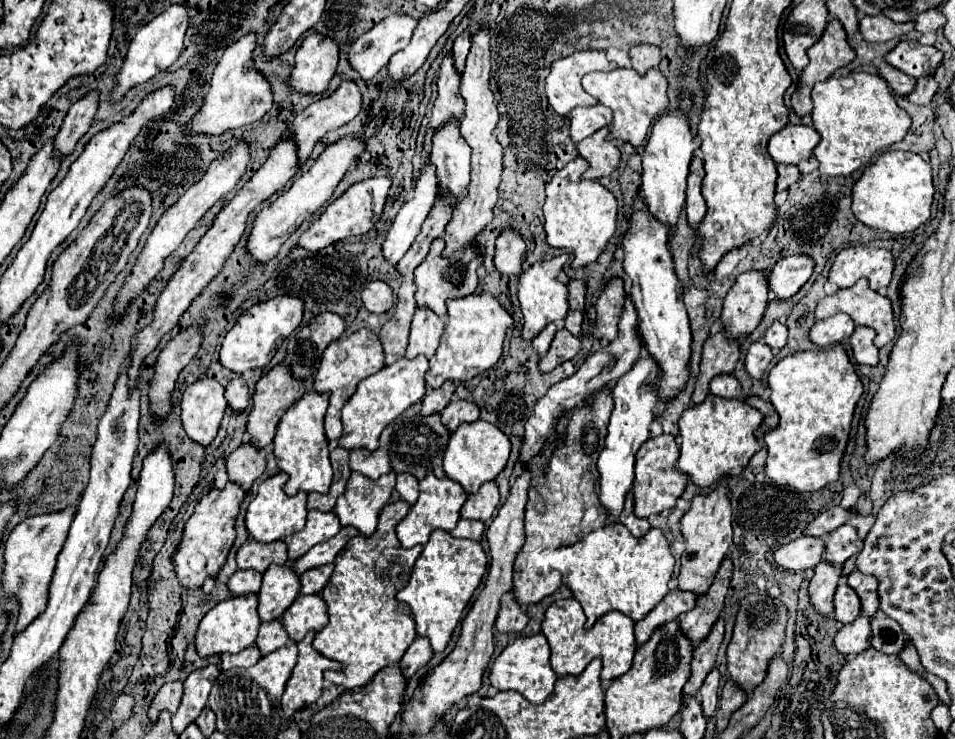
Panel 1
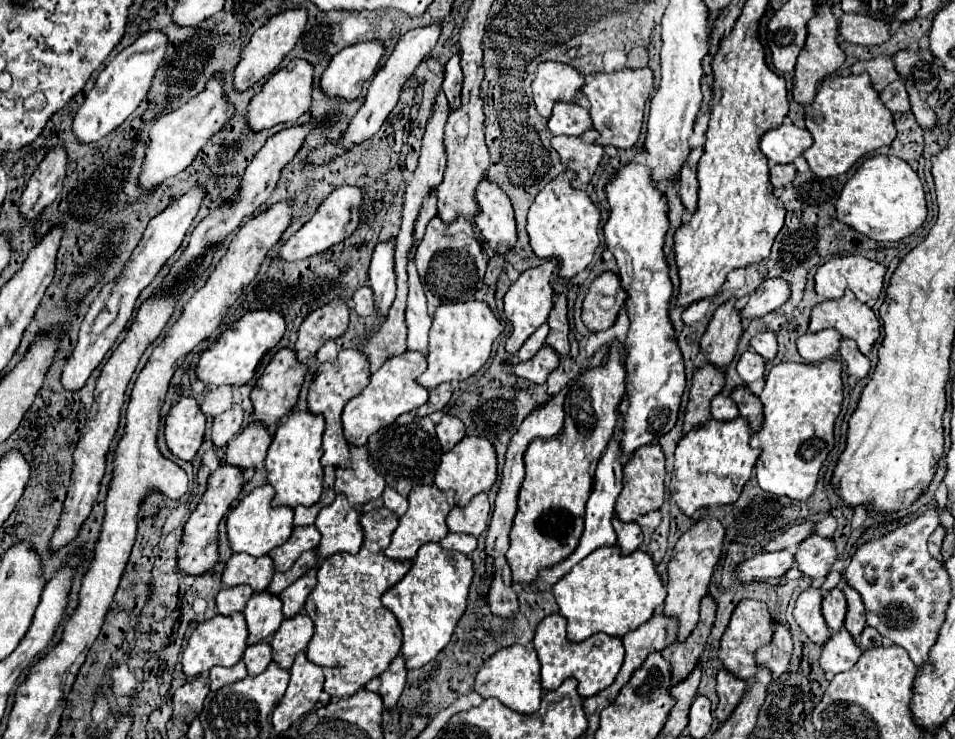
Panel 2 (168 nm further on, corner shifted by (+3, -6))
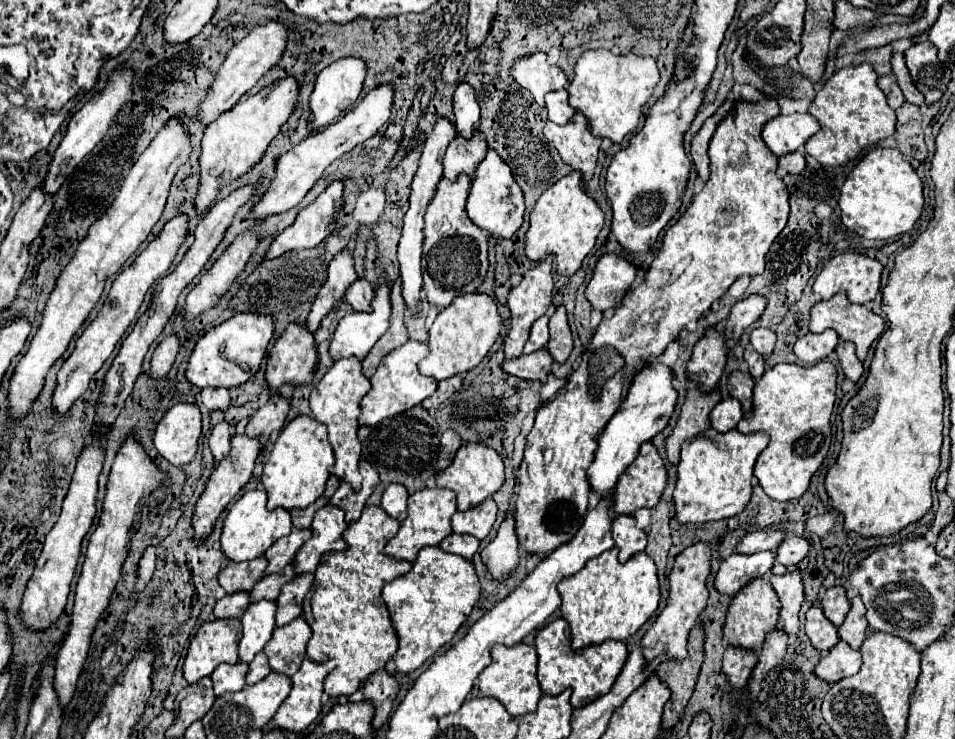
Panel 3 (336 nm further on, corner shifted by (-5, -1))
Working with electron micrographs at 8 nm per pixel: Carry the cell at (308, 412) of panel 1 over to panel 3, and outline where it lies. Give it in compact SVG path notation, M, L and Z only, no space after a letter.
M306 415L296 417L282 429L264 463L260 481L268 495L266 507L270 511L276 507L288 511L294 507L296 509L308 507L324 493L332 465L334 465L334 453L332 453L332 445L328 443L326 425L318 423L314 417L306 417Z

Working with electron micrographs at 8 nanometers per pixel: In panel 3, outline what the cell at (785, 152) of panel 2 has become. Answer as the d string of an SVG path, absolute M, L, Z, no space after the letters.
M810 113L778 115L764 125L762 139L768 149L778 157L798 151L814 133L818 133L818 129L820 125Z

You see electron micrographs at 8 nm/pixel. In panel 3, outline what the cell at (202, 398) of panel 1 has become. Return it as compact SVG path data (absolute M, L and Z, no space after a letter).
M178 403L158 421L154 447L174 467L182 467L190 463L198 451L200 429L200 409L194 403Z

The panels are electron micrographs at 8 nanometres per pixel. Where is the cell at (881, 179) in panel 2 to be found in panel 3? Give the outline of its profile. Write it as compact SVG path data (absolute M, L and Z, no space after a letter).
M876 147L868 151L848 173L840 189L838 207L840 221L848 231L864 239L890 239L910 231L920 219L924 207L922 181L898 149Z

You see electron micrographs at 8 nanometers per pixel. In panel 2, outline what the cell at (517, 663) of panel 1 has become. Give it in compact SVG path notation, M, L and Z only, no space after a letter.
M512 644L508 648L500 648L492 658L484 662L480 672L476 674L474 690L482 698L498 698L504 706L522 712L534 714L540 708L542 700L542 684L540 684L540 662L534 648L526 648L522 644Z

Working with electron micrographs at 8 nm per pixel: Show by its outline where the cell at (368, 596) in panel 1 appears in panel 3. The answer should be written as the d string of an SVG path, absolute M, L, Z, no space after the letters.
M376 505L366 507L362 517L342 533L348 549L322 557L322 563L314 573L314 585L304 599L304 617L312 629L306 655L316 663L342 658L324 681L324 693L328 697L352 695L368 675L384 669L398 649L398 639L380 595L388 581L394 581L412 569L412 563L398 561L384 553L384 545L398 529L400 523L388 517L384 509L378 509Z

